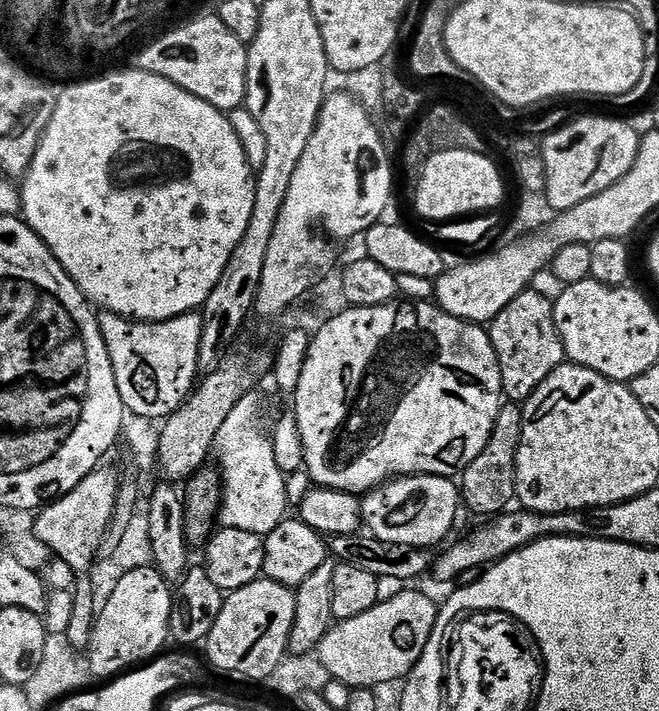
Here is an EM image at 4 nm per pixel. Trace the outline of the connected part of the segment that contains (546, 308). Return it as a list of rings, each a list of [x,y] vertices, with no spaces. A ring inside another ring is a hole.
[[[525,290],[487,325],[486,331],[498,358],[504,396],[512,402],[528,400],[550,378],[554,369],[565,363],[564,347],[554,322],[553,301],[540,292]]]

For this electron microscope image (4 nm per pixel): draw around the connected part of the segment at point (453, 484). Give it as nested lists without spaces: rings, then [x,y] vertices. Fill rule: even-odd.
[[[401,476],[379,484],[371,492],[363,493],[360,505],[364,515],[363,527],[371,535],[377,536],[382,542],[430,550],[434,548],[434,544],[443,545],[449,539],[447,536],[456,524],[456,515],[462,512],[462,497],[457,481],[447,476]]]

